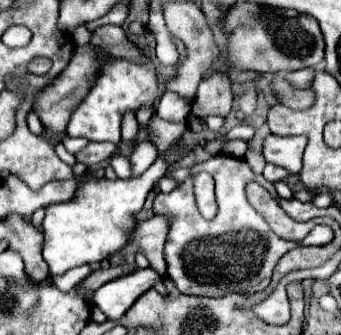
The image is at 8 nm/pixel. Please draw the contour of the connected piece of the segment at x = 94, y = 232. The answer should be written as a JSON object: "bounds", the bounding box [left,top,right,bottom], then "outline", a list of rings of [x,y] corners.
{"bounds":[41,157,169,275],"outline":[[[169,157],[157,159],[137,179],[89,181],[81,185],[81,189],[71,201],[49,205],[41,229],[45,237],[45,261],[49,265],[51,275],[65,273],[67,269],[83,263],[101,263],[119,255],[127,247],[135,229],[135,213],[141,211],[147,193],[155,187],[155,181],[159,181],[165,175],[169,161]]]}

